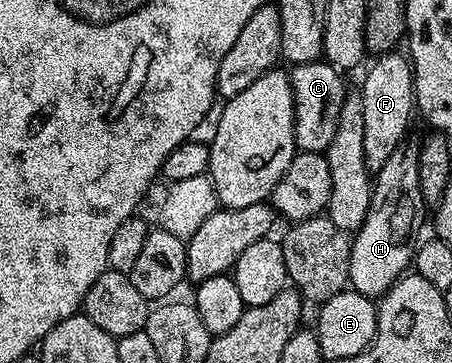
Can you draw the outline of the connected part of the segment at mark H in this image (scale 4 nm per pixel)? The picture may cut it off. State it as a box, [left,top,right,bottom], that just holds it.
[348,142,425,298]

